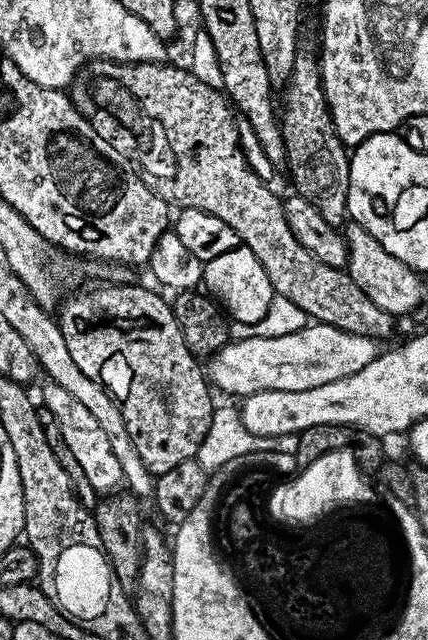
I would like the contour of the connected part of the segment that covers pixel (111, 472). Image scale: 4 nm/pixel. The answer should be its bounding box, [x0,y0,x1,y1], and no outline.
[42,382,125,498]

